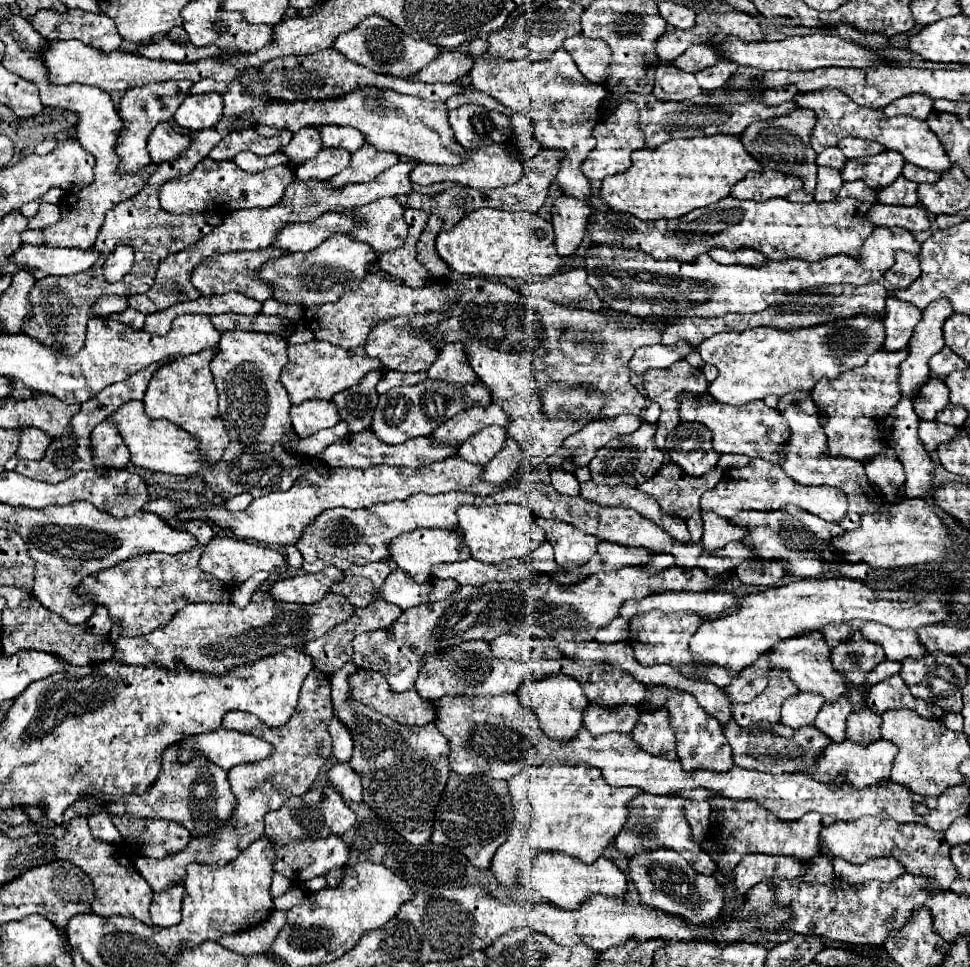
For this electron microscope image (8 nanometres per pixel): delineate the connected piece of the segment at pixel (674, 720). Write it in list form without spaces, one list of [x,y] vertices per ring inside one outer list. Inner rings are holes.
[[[672,690],[672,698],[666,702],[666,708],[670,712],[670,724],[678,738],[678,756],[690,774],[696,770],[710,770],[710,772],[728,772],[734,766],[732,750],[722,734],[722,726],[716,718],[712,718],[702,706],[698,706],[696,698],[682,690]]]

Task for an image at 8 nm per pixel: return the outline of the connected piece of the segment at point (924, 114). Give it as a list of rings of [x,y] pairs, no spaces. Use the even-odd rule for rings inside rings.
[[[912,94],[888,104],[884,108],[884,114],[888,114],[888,116],[909,115],[925,120],[933,110],[933,98],[924,94]]]

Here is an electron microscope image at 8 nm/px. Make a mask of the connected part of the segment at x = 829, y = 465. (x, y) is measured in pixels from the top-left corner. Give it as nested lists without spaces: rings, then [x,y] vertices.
[[[798,392],[798,394],[784,394],[778,406],[780,414],[784,414],[784,418],[788,418],[788,424],[792,426],[792,442],[788,442],[788,458],[782,462],[782,468],[786,470],[786,474],[800,484],[810,484],[810,486],[836,486],[840,488],[848,498],[858,498],[864,496],[864,502],[848,502],[848,514],[844,520],[840,520],[838,524],[844,526],[844,530],[856,530],[856,526],[860,526],[860,516],[864,514],[864,510],[868,508],[876,508],[882,504],[882,498],[878,496],[876,490],[872,490],[866,474],[864,474],[864,466],[852,458],[844,458],[844,456],[832,456],[832,460],[818,460],[822,456],[828,456],[828,444],[826,444],[826,434],[824,428],[818,422],[818,408],[812,402],[808,392]]]

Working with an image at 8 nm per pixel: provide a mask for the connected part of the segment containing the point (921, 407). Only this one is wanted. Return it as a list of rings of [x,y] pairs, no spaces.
[[[928,376],[928,380],[916,392],[912,392],[912,400],[920,420],[934,420],[936,414],[950,404],[948,388],[936,376]]]

